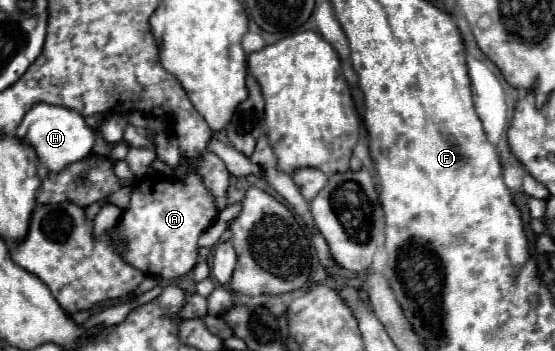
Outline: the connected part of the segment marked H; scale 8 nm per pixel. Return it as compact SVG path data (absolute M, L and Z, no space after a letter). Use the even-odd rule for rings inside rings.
M38 103L22 119L22 123L16 131L16 137L20 141L32 145L34 151L38 153L38 157L48 167L48 171L56 173L56 171L62 171L68 163L74 163L74 161L88 157L88 153L94 147L96 133L94 133L94 129L84 125L84 117L80 113L66 109L66 107L54 107L54 105Z

